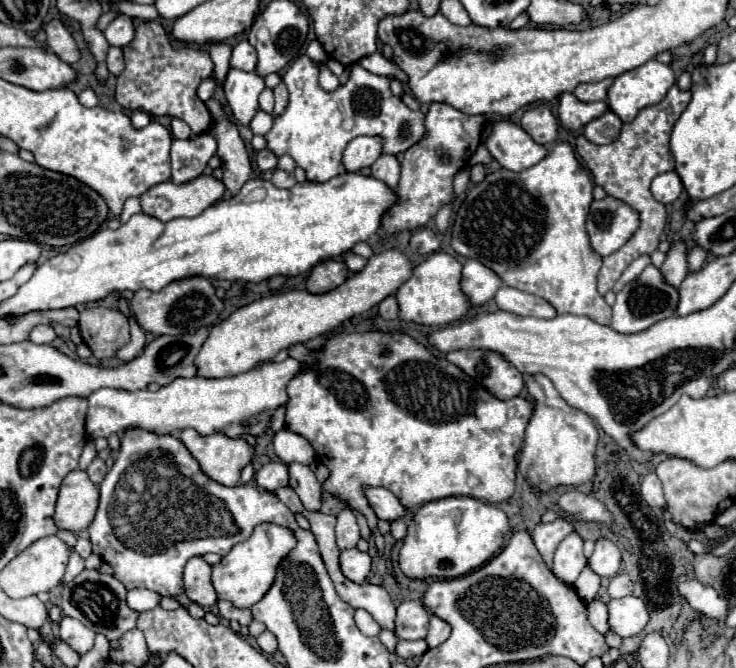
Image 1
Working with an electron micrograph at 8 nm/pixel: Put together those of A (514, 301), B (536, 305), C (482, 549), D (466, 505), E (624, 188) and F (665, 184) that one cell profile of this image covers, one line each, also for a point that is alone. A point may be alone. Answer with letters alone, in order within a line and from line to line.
A B
C D
E
F

